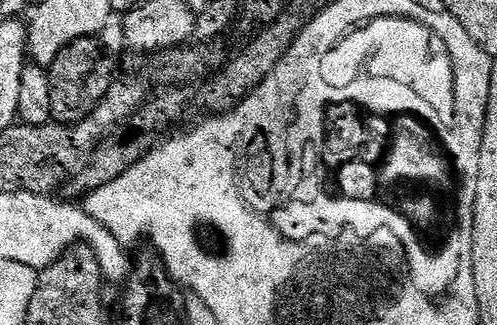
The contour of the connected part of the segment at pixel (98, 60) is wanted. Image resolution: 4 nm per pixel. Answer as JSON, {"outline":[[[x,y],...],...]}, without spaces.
{"outline":[[[84,36],[75,38],[55,58],[53,64],[48,65],[47,71],[51,78],[51,114],[53,120],[59,124],[78,124],[83,122],[103,102],[107,90],[112,86],[115,73],[113,73],[113,60],[105,53],[97,36]]]}

